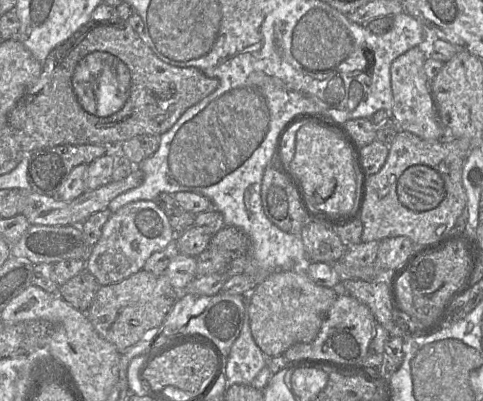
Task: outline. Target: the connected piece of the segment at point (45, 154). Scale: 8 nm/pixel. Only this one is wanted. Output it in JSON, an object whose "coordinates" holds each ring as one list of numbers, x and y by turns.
{"coordinates":[[82,144,82,145,59,145,59,146,53,146,53,147,49,147,49,148,37,149,37,150,31,151,29,153,25,153,25,154,30,154,30,160,29,160,29,165,28,165,28,173,27,173,27,180,29,182,30,189,32,192,36,192,36,193,41,194,41,195,55,196,60,185,63,183,63,181,67,178,69,173,75,167,77,167,81,164,89,164,89,163,93,162,95,159,102,157,103,155,107,154,110,151,112,151,112,149,110,149,109,146,105,146,105,145,101,145,101,144]]}

